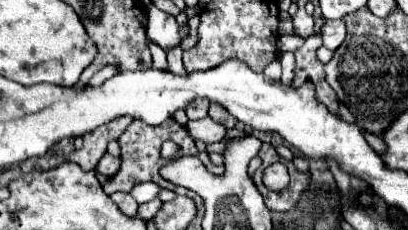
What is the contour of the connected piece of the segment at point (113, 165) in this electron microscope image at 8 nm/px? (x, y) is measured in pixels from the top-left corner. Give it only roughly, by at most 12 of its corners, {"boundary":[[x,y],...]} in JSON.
{"boundary":[[105,154],[97,172],[103,176],[113,176],[121,168],[121,160]]}

